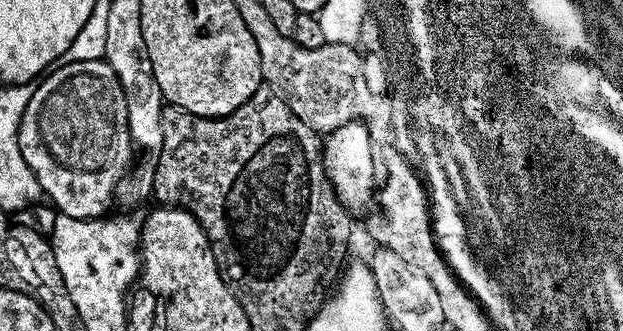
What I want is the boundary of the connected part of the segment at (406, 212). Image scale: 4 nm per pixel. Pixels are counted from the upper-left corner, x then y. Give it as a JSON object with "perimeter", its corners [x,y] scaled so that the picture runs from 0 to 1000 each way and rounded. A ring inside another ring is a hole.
{"perimeter":[[[616,393],[607,411],[604,402],[602,447],[602,471],[610,505],[612,495],[618,505],[618,559],[613,562],[612,583],[608,583],[608,568],[602,592],[602,604],[612,613],[613,647],[618,650],[618,680],[612,689],[612,713],[618,722],[613,725],[616,746],[634,755],[634,767],[640,767],[640,779],[647,779],[647,792],[671,810],[685,840],[693,882],[706,888],[721,876],[724,894],[730,894],[727,858],[735,840],[697,722],[692,619],[685,571],[671,511],[652,483],[647,462],[637,456],[628,432],[628,411],[623,396]]]}

